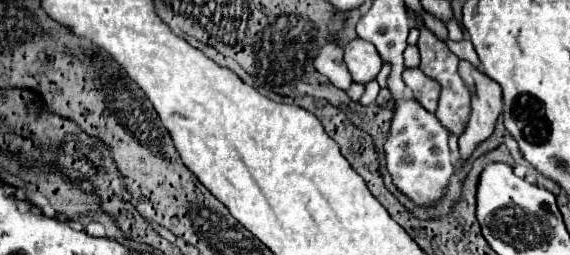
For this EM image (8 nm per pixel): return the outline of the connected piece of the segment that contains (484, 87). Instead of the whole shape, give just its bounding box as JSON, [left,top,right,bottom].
[456,60,502,170]

